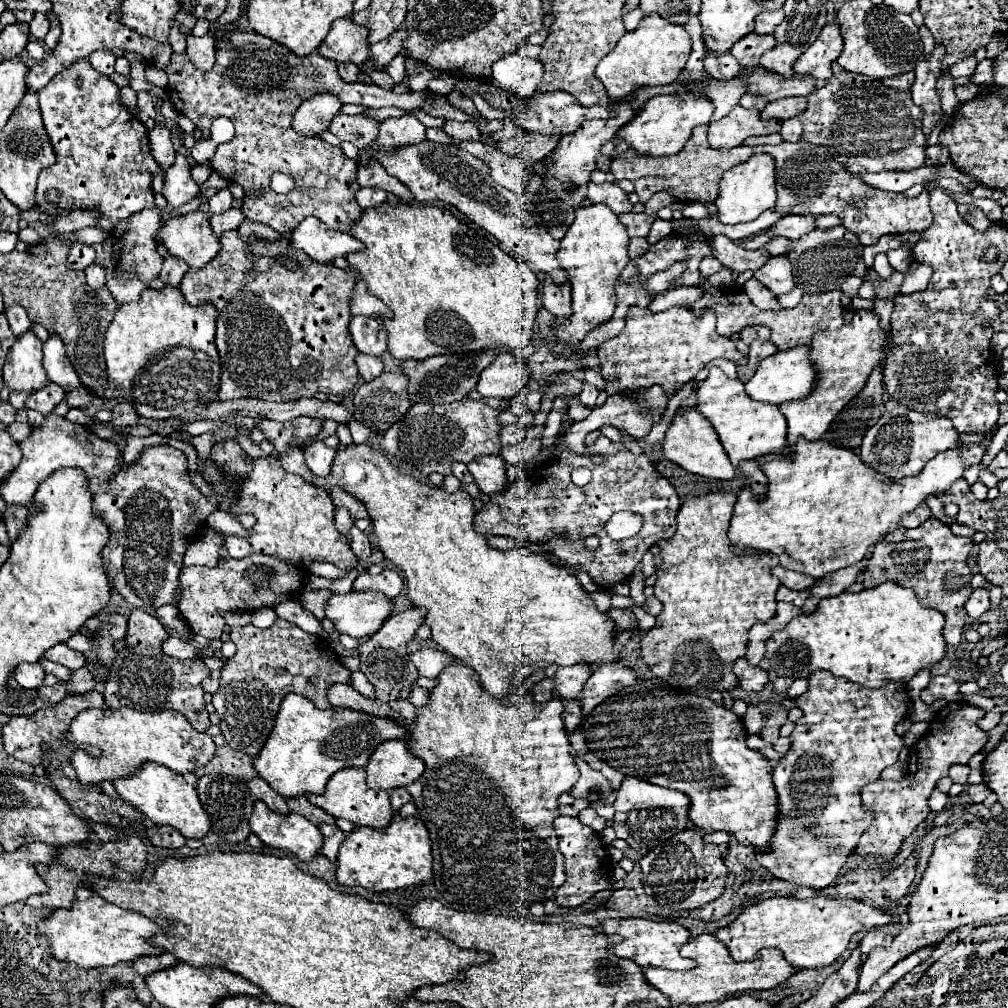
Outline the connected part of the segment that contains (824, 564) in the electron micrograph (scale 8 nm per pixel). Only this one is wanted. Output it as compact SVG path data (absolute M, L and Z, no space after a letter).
M800 436L790 456L766 460L762 464L762 470L768 476L768 494L764 502L756 502L754 494L750 494L748 488L740 490L738 502L734 506L734 516L730 520L728 538L738 548L754 548L760 552L774 552L776 556L788 556L788 570L810 574L812 578L822 578L828 572L854 566L864 560L878 540L900 526L904 516L926 502L930 494L948 490L958 478L962 478L964 470L980 464L982 456L984 450L980 450L980 446L976 444L964 446L964 450L948 450L928 460L918 476L894 480L878 474L874 468L864 464L854 450L828 444L826 440L810 442Z

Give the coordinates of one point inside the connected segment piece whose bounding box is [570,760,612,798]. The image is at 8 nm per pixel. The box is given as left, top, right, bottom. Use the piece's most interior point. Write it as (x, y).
(591, 781)

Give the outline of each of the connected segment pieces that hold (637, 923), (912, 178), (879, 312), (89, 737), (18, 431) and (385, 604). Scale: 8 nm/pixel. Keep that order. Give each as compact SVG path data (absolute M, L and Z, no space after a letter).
M616 918L616 920L604 920L602 924L604 934L620 934L622 942L610 946L610 952L620 956L620 958L630 958L638 966L658 966L658 968L668 968L668 970L690 970L696 966L694 960L682 958L678 954L680 946L690 940L690 932L674 922L654 922L648 918Z
M946 162L942 166L922 166L918 170L908 170L908 172L878 172L878 174L862 176L862 180L868 186L890 192L904 192L914 184L922 184L926 180L938 180L938 178L956 178L963 186L978 186L974 178L960 174L960 170L954 170L952 162Z
M880 298L872 300L872 312L878 316L880 326L884 326L886 332L890 330L890 312L892 312L892 308L894 308L892 300L880 300Z
M88 708L72 720L70 728L62 736L72 746L96 746L102 750L100 756L92 756L84 748L74 748L70 760L76 770L76 778L82 784L96 784L128 776L144 762L162 764L178 774L194 772L204 766L216 750L212 736L194 730L192 724L188 724L186 718L182 718L174 710L144 714L132 708Z
M12 422L8 430L16 440L24 440L24 438L28 438L32 434L32 426L30 424L22 424L22 422Z
M348 592L334 594L326 606L326 618L330 618L340 634L354 638L372 636L380 630L384 620L392 614L392 602L376 592Z

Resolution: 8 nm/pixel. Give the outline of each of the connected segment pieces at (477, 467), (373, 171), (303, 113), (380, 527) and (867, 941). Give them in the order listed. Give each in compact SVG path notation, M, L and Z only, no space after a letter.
M500 456L474 458L468 464L468 470L474 476L474 482L482 494L502 492L506 486L506 466L504 466L504 460Z
M368 160L366 164L358 166L358 184L360 186L376 186L382 188L390 194L396 194L402 198L402 202L410 202L414 200L412 192L408 188L404 188L396 178L392 178L390 174L386 174L386 170L380 166L378 160Z
M320 92L306 100L294 114L294 130L308 136L318 136L328 130L332 118L340 112L342 102L332 92Z
M366 444L340 446L332 470L324 478L312 476L300 448L292 448L292 452L280 456L280 460L288 472L300 474L306 482L324 490L338 486L366 506L382 554L404 572L408 600L412 606L426 610L424 622L432 630L432 640L444 652L474 668L490 694L504 696L512 684L548 664L570 666L576 662L600 664L618 660L612 652L612 634L616 626L610 616L594 608L576 576L528 548L498 550L488 546L488 538L476 532L474 504L462 488L456 494L448 494L440 486L422 484L398 470L380 450Z
M874 930L874 932L868 932L862 942L860 942L860 952L862 952L862 962L864 958L870 954L872 948L876 946L890 946L892 944L892 934L888 930Z

